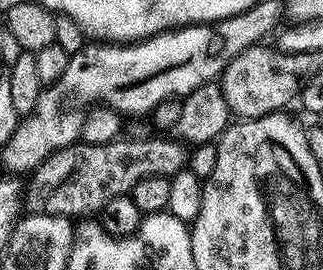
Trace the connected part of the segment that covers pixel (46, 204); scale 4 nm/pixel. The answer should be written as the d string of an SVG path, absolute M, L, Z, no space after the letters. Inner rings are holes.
M126 137L114 139L112 143L84 143L76 141L71 143L65 149L54 151L52 155L45 161L46 166L43 167L34 182L30 182L24 186L21 191L21 207L26 214L29 215L65 215L68 217L77 217L81 211L83 213L95 213L106 205L111 198L119 195L119 187L125 175L125 157L133 155L143 155L147 159L147 137L139 137L136 143L130 143Z

